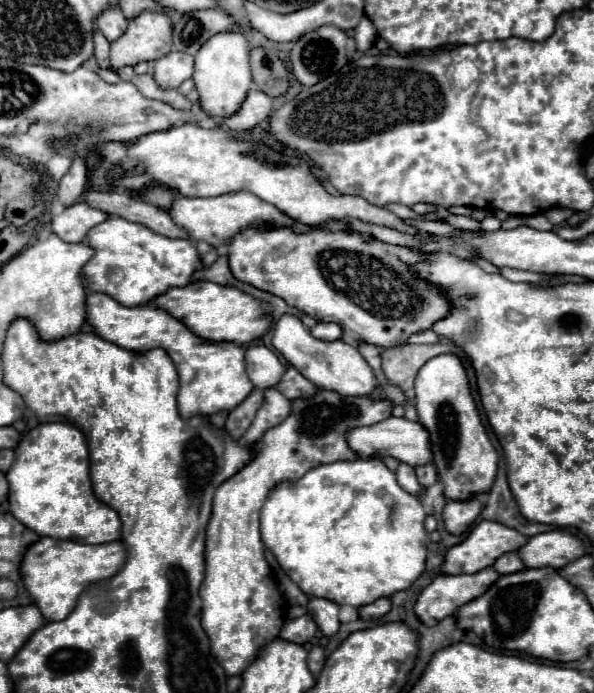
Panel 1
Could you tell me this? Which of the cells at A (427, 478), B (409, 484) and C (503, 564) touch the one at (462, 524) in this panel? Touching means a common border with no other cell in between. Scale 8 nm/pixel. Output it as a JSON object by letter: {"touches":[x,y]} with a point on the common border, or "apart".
{"A":"apart","B":"apart","C":"apart"}

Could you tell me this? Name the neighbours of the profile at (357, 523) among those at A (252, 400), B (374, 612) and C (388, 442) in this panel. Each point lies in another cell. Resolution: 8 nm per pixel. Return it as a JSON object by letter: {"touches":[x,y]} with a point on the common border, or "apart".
{"A":"apart","B":{"touches":[373,601]},"C":{"touches":[369,456]}}

